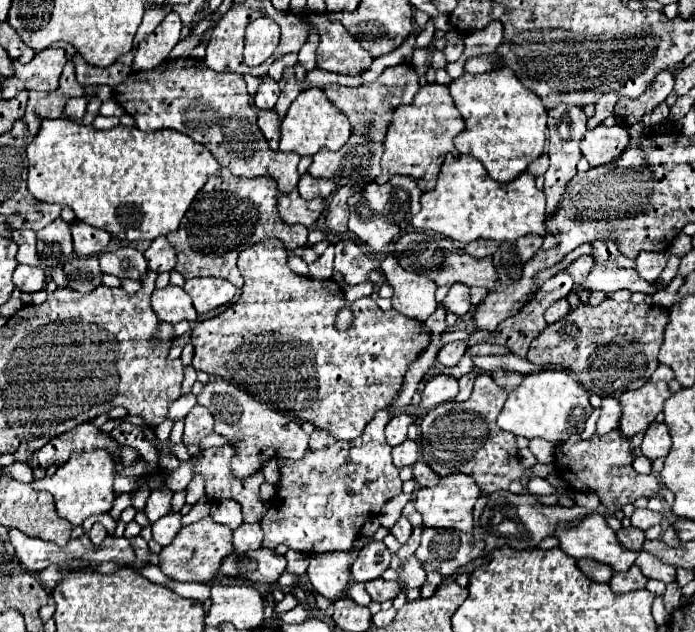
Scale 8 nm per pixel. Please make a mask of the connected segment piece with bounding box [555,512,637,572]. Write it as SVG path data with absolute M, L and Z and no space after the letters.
M597 512L581 520L571 530L567 530L565 524L559 524L555 536L559 538L561 550L567 556L575 560L581 558L597 560L601 564L611 566L613 572L629 570L637 558L637 552L629 552L621 548L613 530L605 524L605 518Z

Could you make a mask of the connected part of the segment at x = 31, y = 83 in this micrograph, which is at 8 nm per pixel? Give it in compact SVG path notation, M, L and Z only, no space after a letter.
M47 48L29 64L13 62L15 74L3 80L3 98L11 100L21 90L57 90L63 66L67 64L67 56L61 48Z

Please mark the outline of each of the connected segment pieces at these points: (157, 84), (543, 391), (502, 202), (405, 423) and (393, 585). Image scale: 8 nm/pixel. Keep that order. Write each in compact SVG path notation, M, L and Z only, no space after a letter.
M177 60L173 64L169 62L169 64L161 64L159 68L139 72L133 86L129 86L131 90L127 88L127 80L115 88L115 100L125 108L125 112L131 110L131 116L135 118L139 130L155 132L155 130L169 128L169 130L183 132L183 134L191 136L195 142L201 142L215 156L215 160L221 166L227 166L233 174L237 174L237 176L271 176L273 180L277 180L279 190L283 194L293 192L301 178L297 172L299 156L293 152L269 150L263 134L257 128L257 112L247 94L243 76L241 74L219 74L215 70L209 70L201 62L195 62L195 64L199 64L199 66L185 68L183 60Z
M545 370L527 374L521 386L509 394L503 412L497 418L497 426L525 438L545 438L553 444L565 442L571 434L581 434L593 408L589 404L587 390L567 370Z
M473 156L447 158L433 192L421 196L421 212L411 224L421 232L435 232L445 238L469 244L473 240L515 242L521 236L545 236L545 194L537 190L535 178L523 172L517 180L501 184L487 176L487 170Z
M405 412L393 416L391 422L389 422L387 428L385 428L387 444L389 444L389 446L397 446L397 444L405 442L405 440L407 440L407 428L409 428L411 422L413 422L413 418L411 418L409 414L405 414Z
M383 578L371 580L365 584L367 592L371 594L371 598L375 602L385 602L385 600L393 600L399 594L399 584L397 582L387 582Z

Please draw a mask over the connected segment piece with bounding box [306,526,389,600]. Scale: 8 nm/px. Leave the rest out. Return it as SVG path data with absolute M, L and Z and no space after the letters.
M381 526L377 532L373 532L371 538L359 536L349 552L327 552L311 556L306 573L313 588L329 600L337 598L351 578L351 564L355 560L355 554L351 552L361 550L371 540L383 540L387 534L389 532Z

